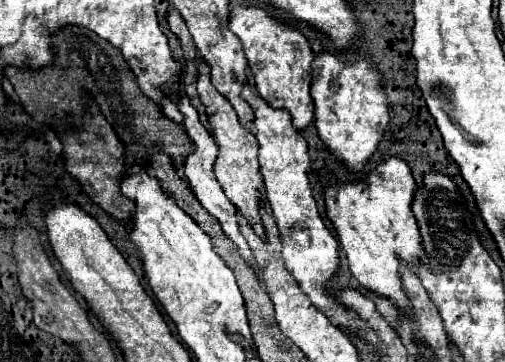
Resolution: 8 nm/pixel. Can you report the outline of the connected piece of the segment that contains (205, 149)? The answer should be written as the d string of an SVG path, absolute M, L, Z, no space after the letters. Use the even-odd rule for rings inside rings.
M186 94L178 98L178 110L184 114L184 128L186 128L188 136L190 136L190 142L192 142L192 152L190 152L190 154L186 156L186 160L184 160L184 174L186 174L188 182L190 182L190 186L194 188L194 194L198 196L198 200L202 200L202 206L204 206L214 218L218 218L218 222L222 224L226 236L238 246L238 250L240 250L240 254L244 256L244 260L248 260L248 264L258 270L258 266L254 264L254 256L252 256L252 252L250 252L250 248L248 248L248 244L246 244L246 240L244 240L244 236L242 236L242 232L240 232L240 228L238 228L238 222L236 222L236 206L226 198L226 194L222 192L222 188L220 188L220 184L218 184L218 180L216 180L216 176L214 176L214 172L212 172L212 164L214 164L216 154L218 154L216 142L214 142L212 134L202 126L200 116L198 116L196 108L190 104L190 98L188 98Z

